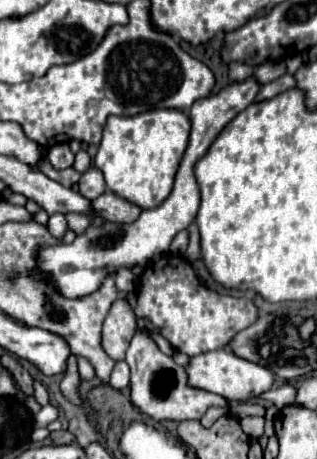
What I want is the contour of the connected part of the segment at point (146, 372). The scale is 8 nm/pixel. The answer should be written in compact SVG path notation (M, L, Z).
M138 327L136 335L130 341L130 347L126 351L126 363L132 369L130 389L132 389L132 403L152 419L172 419L172 421L186 421L186 419L200 419L208 407L226 407L228 401L224 397L194 389L188 385L186 369L176 365L172 357L164 355L156 341L150 337L150 331L146 327Z

